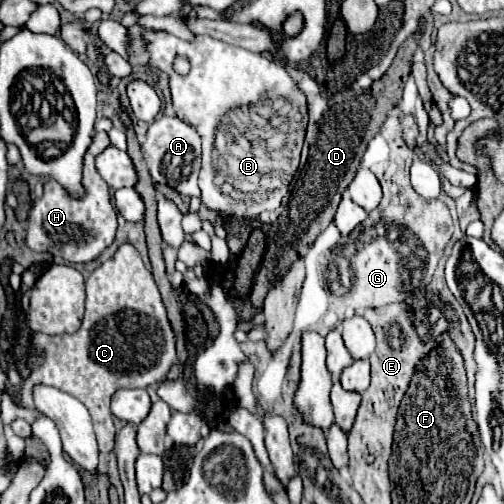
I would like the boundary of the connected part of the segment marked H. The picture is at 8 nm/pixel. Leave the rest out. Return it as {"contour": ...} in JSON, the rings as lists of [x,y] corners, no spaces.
{"contour":[[[105,131],[95,133],[93,143],[85,155],[85,187],[89,195],[85,199],[69,199],[61,187],[57,187],[55,179],[45,181],[43,197],[33,203],[29,211],[29,227],[27,227],[27,247],[33,251],[47,251],[55,257],[63,257],[69,263],[87,263],[99,257],[115,239],[117,231],[117,211],[113,209],[109,185],[95,169],[95,157],[103,153],[111,145],[109,135]]]}

